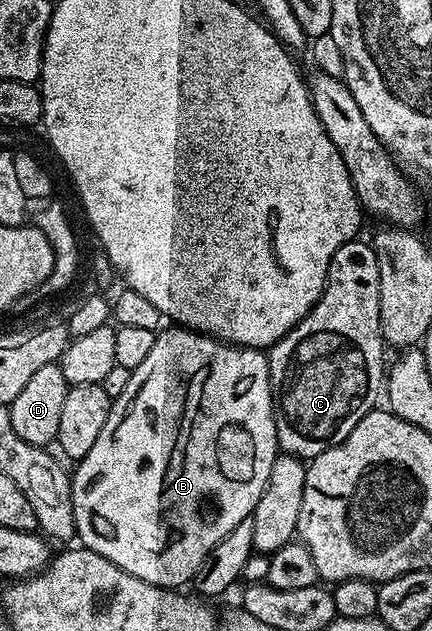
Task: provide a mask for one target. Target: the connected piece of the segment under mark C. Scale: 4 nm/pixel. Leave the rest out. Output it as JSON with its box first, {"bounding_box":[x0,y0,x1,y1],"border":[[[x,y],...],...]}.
{"bounding_box":[267,238,385,462],"border":[[[359,238],[342,244],[333,254],[331,265],[327,267],[327,286],[319,295],[319,301],[309,310],[309,314],[305,314],[305,318],[301,318],[301,322],[297,322],[297,326],[293,326],[293,330],[289,330],[289,334],[285,334],[285,338],[281,338],[269,349],[267,365],[269,366],[269,378],[271,379],[271,405],[275,411],[275,433],[280,449],[288,456],[298,456],[300,460],[309,462],[317,454],[337,446],[350,434],[353,426],[357,426],[357,422],[361,422],[361,418],[365,418],[365,414],[369,414],[378,405],[375,403],[381,400],[381,389],[385,384],[385,360],[383,364],[385,343],[381,322],[379,321],[381,310],[378,309],[377,256],[376,249],[366,239],[363,241],[363,238]]]}

